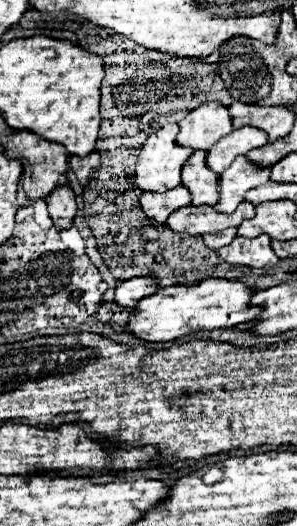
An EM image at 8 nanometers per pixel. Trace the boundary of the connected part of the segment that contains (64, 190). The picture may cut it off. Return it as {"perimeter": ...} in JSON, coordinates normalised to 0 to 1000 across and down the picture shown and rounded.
{"perimeter":[[[232,350],[192,354],[165,373],[165,411],[192,433],[232,433],[253,414],[253,365]]]}

